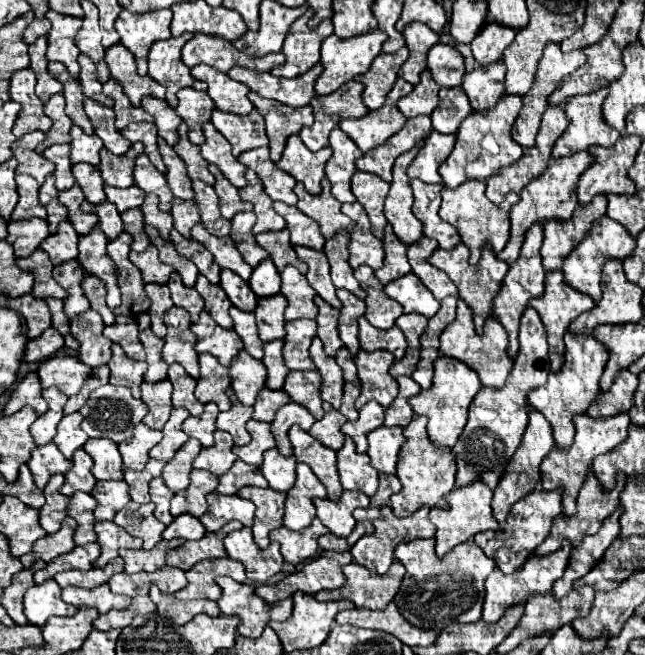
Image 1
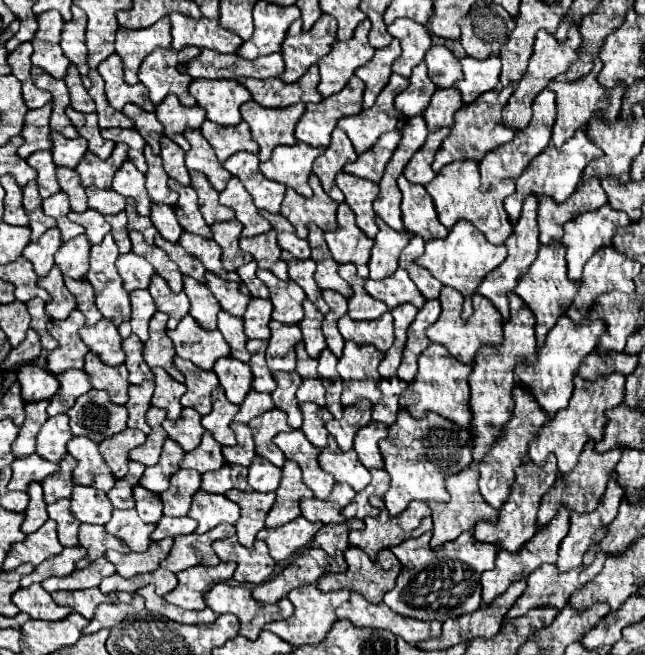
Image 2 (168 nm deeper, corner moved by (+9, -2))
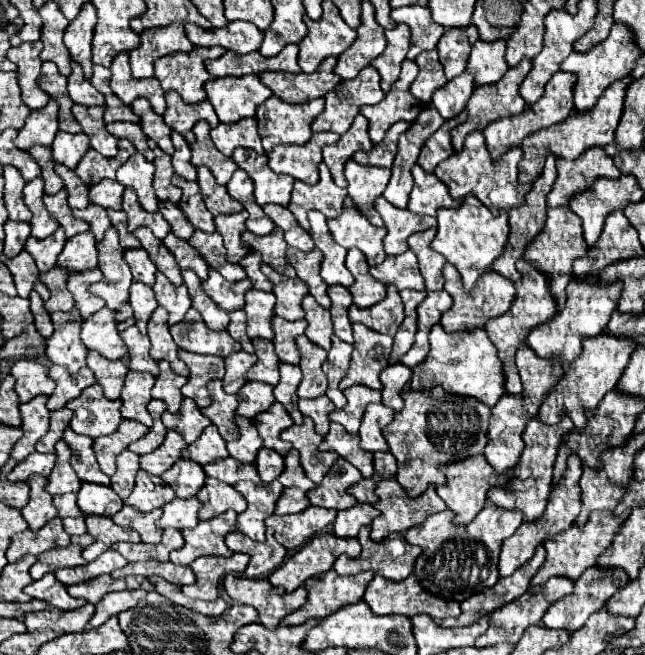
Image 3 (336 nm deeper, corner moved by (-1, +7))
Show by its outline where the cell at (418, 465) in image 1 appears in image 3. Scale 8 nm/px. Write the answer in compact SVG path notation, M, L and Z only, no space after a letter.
M442 386L432 390L404 390L404 408L394 414L394 420L384 428L384 438L390 452L398 460L396 480L406 488L408 496L420 496L428 486L446 482L438 466L482 454L486 446L486 430L490 408L476 398L450 394Z

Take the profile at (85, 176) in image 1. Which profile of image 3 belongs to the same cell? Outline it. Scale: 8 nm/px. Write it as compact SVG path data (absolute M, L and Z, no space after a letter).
M56 164L54 172L64 182L64 188L68 192L68 206L70 208L86 208L90 204L90 200L88 200L88 186L72 170L68 170L62 164Z

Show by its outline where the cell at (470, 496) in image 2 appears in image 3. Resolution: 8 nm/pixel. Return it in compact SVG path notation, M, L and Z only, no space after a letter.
M484 454L478 456L470 456L452 464L444 464L440 466L442 474L446 476L446 484L444 486L436 486L438 496L448 504L450 510L456 512L456 522L458 524L468 524L476 518L476 514L486 506L486 492L492 486L506 486L510 480L510 474L498 474L496 470L492 470L492 466L486 462Z

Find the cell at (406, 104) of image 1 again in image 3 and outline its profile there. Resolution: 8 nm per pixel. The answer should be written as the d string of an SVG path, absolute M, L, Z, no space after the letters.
M436 50L418 54L418 58L414 62L418 64L420 72L418 72L418 78L410 86L410 92L418 100L422 100L422 102L428 104L432 100L434 90L438 90L440 86L444 86L448 80L444 76L444 68L442 68L442 64L438 60L438 52Z

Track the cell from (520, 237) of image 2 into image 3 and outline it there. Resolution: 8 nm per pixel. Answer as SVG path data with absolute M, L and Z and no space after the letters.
M548 154L548 156L546 156L544 170L542 170L542 174L534 180L532 190L526 194L524 204L520 204L520 206L508 210L510 234L508 234L506 250L504 250L502 256L492 264L492 268L494 268L498 274L510 278L512 282L520 282L520 274L518 274L518 270L516 270L514 264L516 264L518 258L522 258L524 248L526 248L526 242L530 242L530 238L534 238L534 234L538 234L538 230L542 230L542 226L544 226L544 220L546 220L546 206L548 206L548 204L546 204L546 196L548 196L548 192L552 190L554 178L556 178L556 156L554 156L554 154Z

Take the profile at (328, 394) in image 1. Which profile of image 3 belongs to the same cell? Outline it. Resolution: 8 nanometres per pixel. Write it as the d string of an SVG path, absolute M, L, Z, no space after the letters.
M304 334L296 338L296 346L300 352L300 370L302 370L302 382L298 384L298 396L300 398L318 398L326 392L326 376L322 372L322 364L326 360L326 350L312 344Z

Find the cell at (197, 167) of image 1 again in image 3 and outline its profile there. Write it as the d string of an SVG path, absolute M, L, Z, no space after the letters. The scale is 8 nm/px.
M172 132L172 142L174 142L174 148L176 148L176 152L172 154L174 172L178 176L182 176L184 180L196 180L196 168L190 164L190 146L188 146L188 142L178 132Z

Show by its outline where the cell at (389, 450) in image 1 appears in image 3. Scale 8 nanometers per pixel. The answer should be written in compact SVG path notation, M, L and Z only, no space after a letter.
M370 404L366 408L366 414L362 418L362 426L360 426L360 446L362 450L368 450L368 452L386 452L388 450L388 444L382 436L382 428L386 424L390 424L394 418L394 410L390 410L388 406L384 404Z

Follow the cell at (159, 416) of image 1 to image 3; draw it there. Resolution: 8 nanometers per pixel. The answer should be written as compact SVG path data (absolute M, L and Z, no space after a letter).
M130 370L124 380L122 388L122 408L120 414L122 418L130 418L136 422L142 422L144 426L152 426L152 418L146 410L146 404L150 402L150 390L154 386L154 376L144 374L144 372L134 372Z

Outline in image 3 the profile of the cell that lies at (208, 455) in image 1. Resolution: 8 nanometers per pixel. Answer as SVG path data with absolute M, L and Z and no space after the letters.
M210 424L202 436L192 442L184 452L182 452L184 458L190 458L198 464L210 464L218 458L226 458L228 456L228 450L226 450L226 442L222 440L222 436L218 434L216 426Z

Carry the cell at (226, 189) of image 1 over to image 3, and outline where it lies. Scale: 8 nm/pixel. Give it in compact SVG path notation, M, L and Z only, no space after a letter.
M198 166L196 172L198 172L198 186L200 186L200 194L202 194L202 198L204 198L204 204L206 204L206 208L208 208L214 216L242 210L242 204L236 202L236 200L228 194L226 186L220 186L220 184L214 180L214 176L212 176L204 166Z

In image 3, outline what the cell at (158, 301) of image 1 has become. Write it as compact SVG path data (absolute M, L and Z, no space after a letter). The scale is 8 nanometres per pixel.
M132 282L132 286L130 286L130 306L134 308L136 326L140 328L142 334L146 334L148 318L152 316L152 310L158 308L158 302L154 298L152 288L146 286L146 284L140 284L140 282Z

